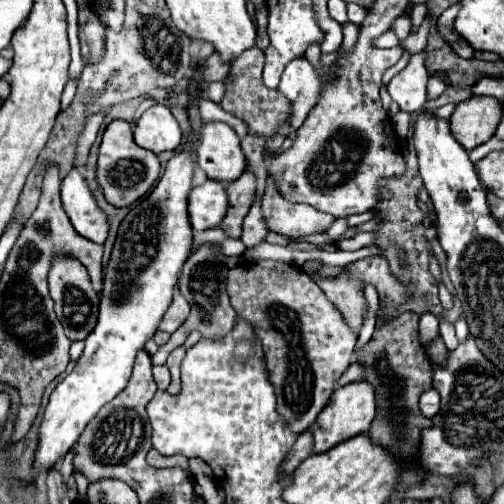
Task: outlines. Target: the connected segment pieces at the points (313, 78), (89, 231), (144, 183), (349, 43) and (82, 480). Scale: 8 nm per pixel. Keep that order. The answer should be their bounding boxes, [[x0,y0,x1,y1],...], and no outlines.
[[268,58,322,154],[62,168,108,244],[96,120,160,208],[340,22,360,52],[72,470,89,502]]

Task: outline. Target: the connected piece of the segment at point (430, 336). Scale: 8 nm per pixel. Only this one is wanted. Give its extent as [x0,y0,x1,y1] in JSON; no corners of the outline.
[420,312,440,348]

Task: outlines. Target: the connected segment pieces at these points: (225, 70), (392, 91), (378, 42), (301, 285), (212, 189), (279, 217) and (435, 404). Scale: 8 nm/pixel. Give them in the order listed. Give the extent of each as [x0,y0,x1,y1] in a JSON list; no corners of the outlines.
[[204,52,232,82],[388,52,430,114],[374,30,399,48],[226,260,358,434],[188,180,228,230],[262,176,334,238],[420,388,440,418]]

